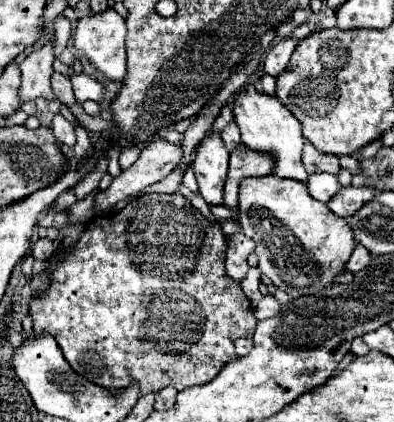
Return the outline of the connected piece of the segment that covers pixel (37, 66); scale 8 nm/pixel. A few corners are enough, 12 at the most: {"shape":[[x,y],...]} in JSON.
{"shape":[[53,45],[25,57],[21,103],[37,97],[55,101],[49,85]]}

